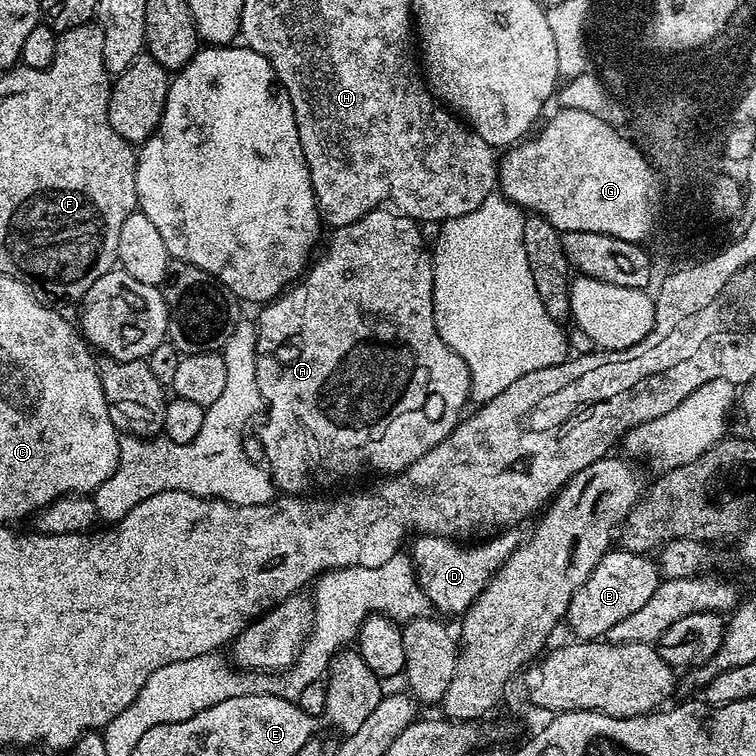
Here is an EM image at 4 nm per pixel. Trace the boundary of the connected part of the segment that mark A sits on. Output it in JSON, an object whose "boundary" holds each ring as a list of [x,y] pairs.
{"boundary":[[[377,210],[368,212],[362,218],[345,223],[332,236],[332,241],[328,244],[328,249],[324,252],[324,257],[320,261],[313,263],[311,267],[305,271],[302,279],[291,285],[287,290],[280,293],[275,300],[268,301],[259,309],[260,320],[258,319],[258,327],[256,330],[256,377],[260,380],[260,394],[263,403],[266,405],[266,416],[268,412],[268,440],[272,443],[272,462],[276,466],[274,468],[274,480],[277,485],[280,484],[285,493],[300,494],[305,491],[304,475],[307,472],[333,472],[334,475],[340,476],[343,472],[360,472],[363,468],[372,467],[376,472],[384,472],[383,474],[395,474],[403,472],[405,468],[409,468],[414,462],[418,462],[418,458],[422,458],[422,454],[426,454],[434,446],[438,446],[438,442],[445,440],[452,429],[456,427],[461,419],[462,411],[460,407],[464,403],[469,403],[470,389],[472,387],[472,379],[468,373],[468,367],[464,365],[464,359],[458,354],[454,354],[454,350],[450,350],[450,346],[446,346],[446,342],[442,342],[442,338],[436,329],[436,319],[434,318],[434,305],[432,304],[432,287],[434,286],[434,274],[432,273],[432,257],[433,253],[424,245],[424,236],[420,233],[421,225],[413,220],[410,216],[402,216],[395,210]]]}

